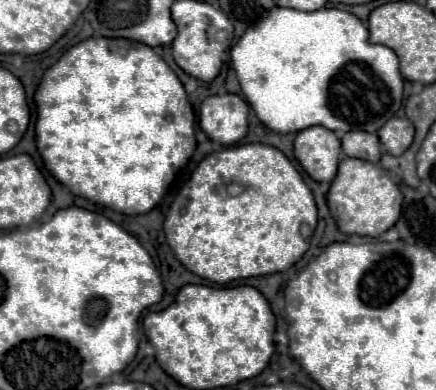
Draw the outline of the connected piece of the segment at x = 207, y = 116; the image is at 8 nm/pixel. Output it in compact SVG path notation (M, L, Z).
M236 94L210 96L200 106L200 128L210 140L232 146L248 132L248 104Z

